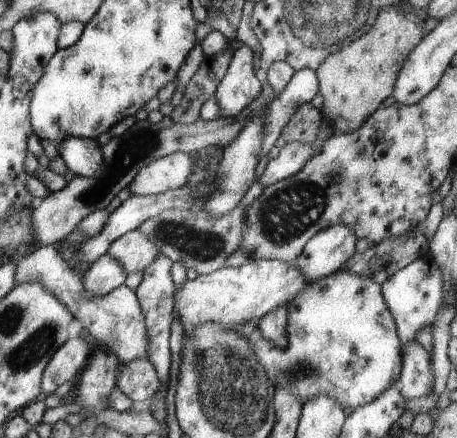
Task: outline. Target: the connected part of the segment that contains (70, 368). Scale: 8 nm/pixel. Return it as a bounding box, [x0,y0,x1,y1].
[42,336,92,396]

